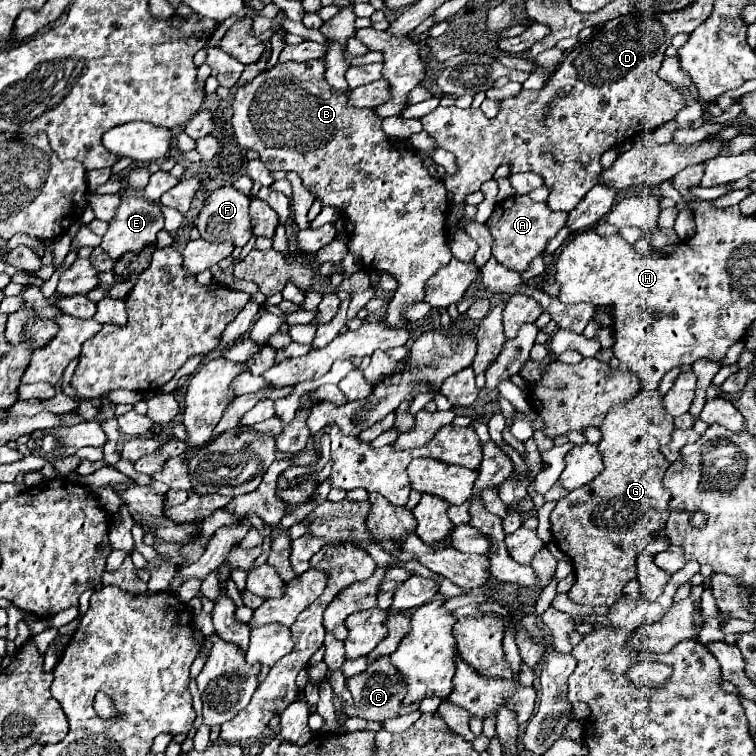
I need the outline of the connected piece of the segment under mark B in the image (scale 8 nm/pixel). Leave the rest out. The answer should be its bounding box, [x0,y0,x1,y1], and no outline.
[232,58,452,328]

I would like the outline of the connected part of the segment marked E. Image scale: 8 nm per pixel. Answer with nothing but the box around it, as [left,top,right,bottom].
[100,196,164,260]

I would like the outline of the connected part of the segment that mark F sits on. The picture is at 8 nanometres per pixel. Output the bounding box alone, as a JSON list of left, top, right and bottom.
[196,186,252,246]

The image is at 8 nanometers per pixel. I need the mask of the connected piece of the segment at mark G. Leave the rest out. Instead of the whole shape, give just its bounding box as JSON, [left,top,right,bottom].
[550,390,674,606]

